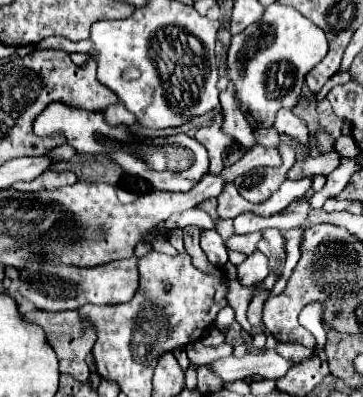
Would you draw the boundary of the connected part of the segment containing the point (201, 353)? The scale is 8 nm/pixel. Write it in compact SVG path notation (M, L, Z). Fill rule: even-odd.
M200 341L188 343L184 349L186 349L190 361L196 363L197 366L211 363L222 357L227 357L231 355L234 350L233 346L228 343L222 343L217 347L204 347Z

